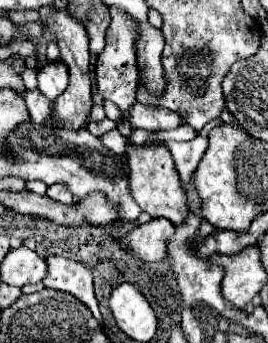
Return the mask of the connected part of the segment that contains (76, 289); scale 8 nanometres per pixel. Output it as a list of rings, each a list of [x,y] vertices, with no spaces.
[[[49,256],[45,262],[47,262],[47,276],[43,278],[43,284],[47,288],[69,292],[75,298],[79,298],[83,304],[89,306],[93,316],[103,326],[103,318],[101,318],[101,312],[97,306],[97,298],[93,294],[91,270],[85,264],[71,260],[71,258],[65,258],[65,256]]]

